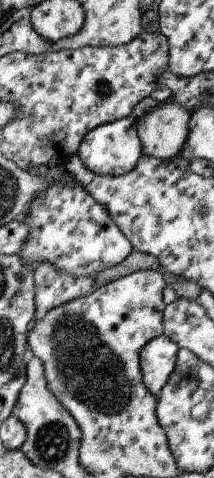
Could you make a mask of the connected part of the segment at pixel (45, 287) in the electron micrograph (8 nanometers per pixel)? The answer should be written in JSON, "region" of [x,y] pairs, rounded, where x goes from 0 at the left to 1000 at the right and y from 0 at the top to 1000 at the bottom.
{"region":[[[220,550],[164,556],[164,571],[164,667],[196,667],[248,642],[425,615],[444,603],[449,575],[346,579],[271,571]]]}

